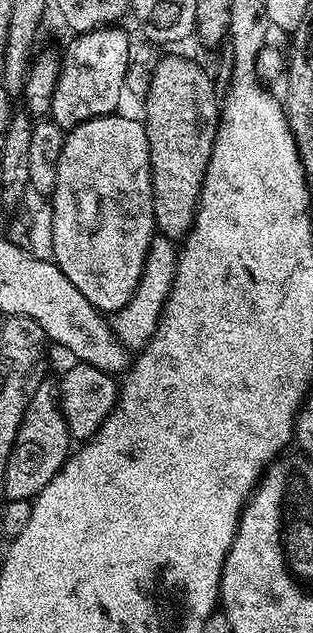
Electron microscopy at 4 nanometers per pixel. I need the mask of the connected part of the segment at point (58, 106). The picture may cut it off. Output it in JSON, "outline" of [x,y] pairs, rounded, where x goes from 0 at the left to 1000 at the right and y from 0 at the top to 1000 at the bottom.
{"outline":[[[383,39],[304,43],[297,49],[230,58],[217,76],[198,81],[192,118],[182,122],[182,137],[169,147],[160,186],[201,204],[227,204],[252,194],[361,180],[380,171],[371,167],[383,163],[383,148],[396,144],[396,123],[409,118],[409,55],[390,44]]]}

